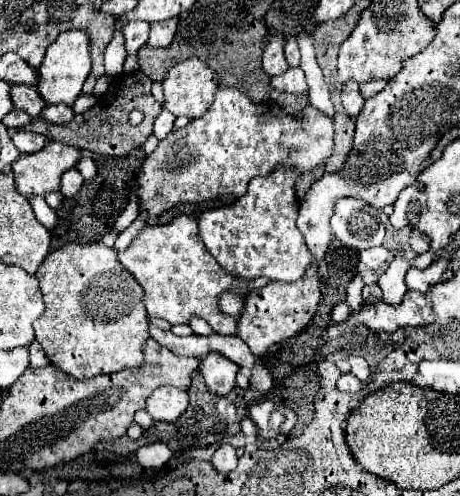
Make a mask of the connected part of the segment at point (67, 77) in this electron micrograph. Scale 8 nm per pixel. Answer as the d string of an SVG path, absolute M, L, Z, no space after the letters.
M73 30L73 32L63 32L45 52L45 58L39 66L39 84L37 90L41 94L41 98L47 104L69 104L73 106L73 102L77 100L77 96L81 94L83 82L91 72L91 58L89 58L89 36L81 30Z

